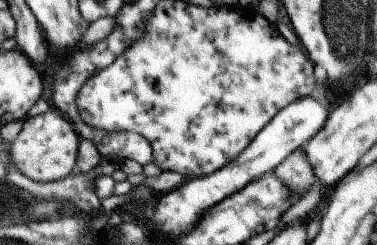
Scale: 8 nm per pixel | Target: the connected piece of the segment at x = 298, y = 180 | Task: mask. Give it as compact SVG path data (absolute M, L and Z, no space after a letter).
M304 147L296 149L274 172L298 198L319 185Z

